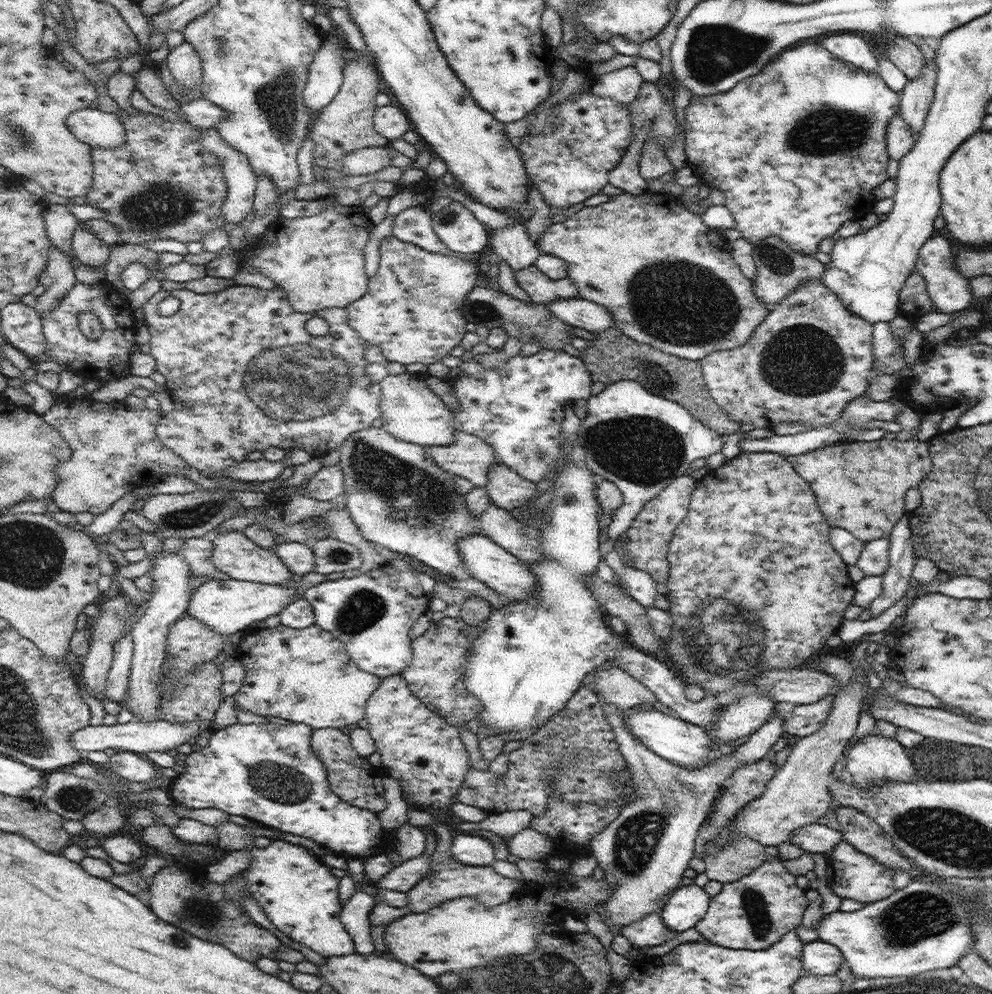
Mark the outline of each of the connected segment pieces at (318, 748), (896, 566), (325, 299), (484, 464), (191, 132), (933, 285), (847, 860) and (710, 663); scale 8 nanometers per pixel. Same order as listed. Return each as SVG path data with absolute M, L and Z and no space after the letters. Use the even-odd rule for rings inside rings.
M321 728L313 730L311 734L311 750L323 760L323 766L327 770L327 784L329 790L343 802L357 806L357 808L367 808L375 814L385 810L385 800L383 800L383 784L381 778L377 776L375 766L367 762L367 758L359 756L351 744L349 732L345 730L335 730L335 728Z
M903 514L903 518L895 524L887 540L889 540L889 566L881 576L883 590L867 606L873 616L883 614L887 608L891 608L891 604L903 598L903 594L909 590L909 578L913 576L913 566L917 560L913 552L909 514Z
M327 196L325 206L313 214L313 216L303 216L303 218L279 218L277 222L269 224L263 236L259 236L253 242L253 248L247 248L243 256L237 258L237 266L249 266L257 270L259 274L271 278L275 286L283 288L289 298L289 306L293 312L299 314L317 314L319 310L327 308L343 308L347 310L349 304L361 300L361 296L367 292L369 278L363 268L363 250L365 244L369 242L369 232L373 230L373 224L367 218L367 210L363 206L357 208L345 208L335 202L333 196Z
M455 432L455 440L449 446L427 448L427 456L447 474L471 480L475 488L485 488L489 468L499 464L491 446L467 432Z
M119 108L117 114L127 126L127 144L121 148L103 148L95 146L95 180L93 188L87 194L87 204L105 214L105 220L119 228L119 244L135 244L147 248L147 242L153 240L177 240L183 244L201 242L207 232L221 228L223 222L223 200L227 194L223 168L219 160L201 144L201 128L189 124L187 120L167 122L161 116L149 114L129 114Z
M935 234L933 238L929 238L921 250L919 250L919 256L917 256L917 262L915 262L915 272L921 274L925 278L925 284L927 284L927 294L933 302L933 308L935 312L939 314L955 314L955 312L963 312L969 308L969 302L973 298L973 292L969 288L969 278L963 276L959 272L959 268L955 266L955 260L953 260L953 254L951 254L951 246L945 238L941 238L939 234Z
M841 840L833 852L827 858L827 886L835 892L835 896L839 898L851 898L857 902L877 902L877 900L885 900L887 896L893 894L895 886L893 886L893 870L879 864L877 860L873 860L871 856L855 850L847 840Z
M755 452L755 454L739 454L731 460L727 460L717 470L707 472L691 492L691 502L687 516L675 526L675 532L669 542L667 562L669 562L669 578L665 582L669 600L669 616L673 620L671 634L665 640L665 654L671 662L671 668L683 676L685 684L699 686L705 696L719 696L721 692L729 692L737 686L747 686L753 678L769 672L769 670L795 670L797 666L805 664L809 656L813 656L817 650L825 648L825 642L829 636L837 634L837 626L843 622L843 612L849 604L853 604L855 584L851 582L847 574L847 564L841 560L841 556L833 550L829 542L829 530L831 526L825 522L819 506L815 506L815 494L809 484L805 484L789 466L789 462L783 456L771 454L771 452Z

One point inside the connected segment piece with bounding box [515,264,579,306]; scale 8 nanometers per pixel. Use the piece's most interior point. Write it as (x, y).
(542, 290)

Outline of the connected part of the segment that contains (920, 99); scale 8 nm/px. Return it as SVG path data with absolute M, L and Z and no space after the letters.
M925 62L921 76L909 80L899 92L899 114L911 128L911 134L921 132L925 118L929 114L937 84L937 64Z

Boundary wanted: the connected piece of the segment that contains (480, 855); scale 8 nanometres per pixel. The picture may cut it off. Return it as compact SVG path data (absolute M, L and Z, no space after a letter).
M459 834L451 840L451 856L467 866L491 866L495 862L493 852L493 846L479 836Z

